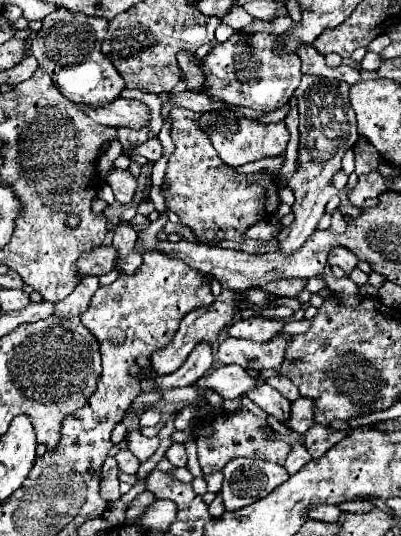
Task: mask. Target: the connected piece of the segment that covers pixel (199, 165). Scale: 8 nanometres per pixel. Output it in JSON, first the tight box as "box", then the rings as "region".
{"box":[162,106,280,244],"region":[[[172,106],[170,110],[170,122],[172,122],[172,140],[176,150],[172,152],[168,166],[166,166],[166,174],[164,174],[164,184],[162,188],[162,196],[166,200],[166,206],[170,212],[176,212],[180,222],[190,226],[196,236],[204,242],[204,244],[216,244],[220,240],[236,240],[242,242],[244,240],[244,232],[256,224],[258,220],[264,220],[268,216],[272,216],[280,204],[278,200],[278,190],[276,190],[276,182],[272,174],[238,174],[234,168],[230,168],[228,164],[224,164],[216,150],[212,148],[212,144],[208,142],[208,134],[204,134],[204,130],[200,128],[198,120],[200,120],[200,112],[192,112],[186,110],[182,106]]]}

